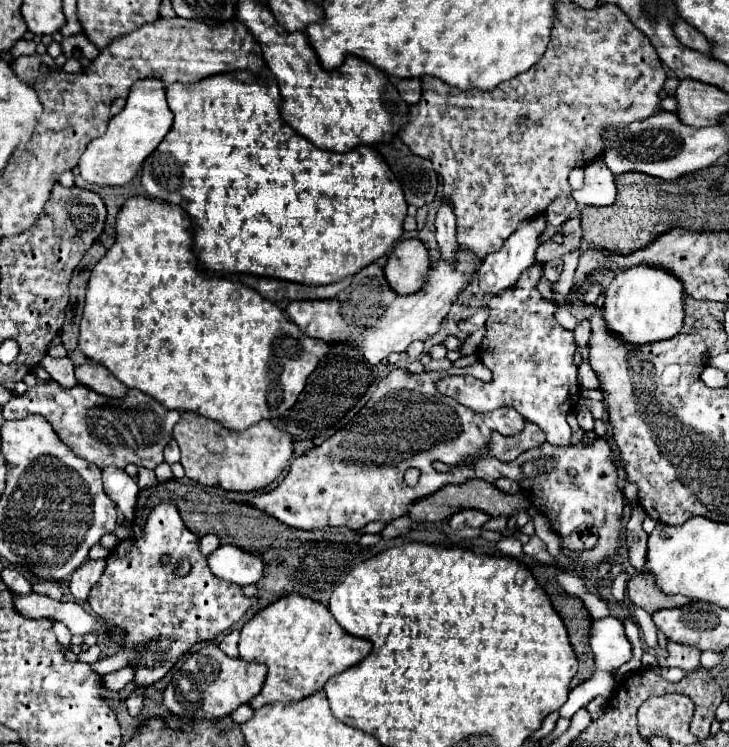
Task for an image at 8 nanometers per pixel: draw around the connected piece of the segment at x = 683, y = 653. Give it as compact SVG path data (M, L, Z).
M668 641L668 655L664 657L664 667L678 667L686 673L700 669L700 651L686 645L676 645Z

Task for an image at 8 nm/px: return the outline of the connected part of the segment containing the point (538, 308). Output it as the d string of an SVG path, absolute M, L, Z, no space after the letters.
M532 265L512 291L504 291L488 301L490 317L486 321L486 337L480 345L480 359L492 371L494 379L484 383L476 377L446 377L438 381L440 391L468 409L488 413L500 407L514 407L524 419L534 421L552 445L568 445L572 429L566 423L566 415L580 401L578 387L578 367L574 365L577 345L574 333L556 323L556 305L540 295L536 283L540 279L542 267Z

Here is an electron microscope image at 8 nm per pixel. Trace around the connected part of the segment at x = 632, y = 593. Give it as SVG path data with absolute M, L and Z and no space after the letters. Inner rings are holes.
M642 573L634 579L630 579L628 599L636 607L640 607L648 613L654 613L654 611L660 611L660 609L674 609L674 607L682 607L682 605L692 603L692 599L682 597L682 595L664 595L664 593L660 593L660 589L656 589L654 579L648 573Z

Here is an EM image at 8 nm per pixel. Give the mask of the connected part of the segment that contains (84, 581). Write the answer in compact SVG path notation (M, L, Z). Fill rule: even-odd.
M106 557L102 559L86 559L70 577L70 591L76 599L86 599L90 587L100 579L106 567Z

